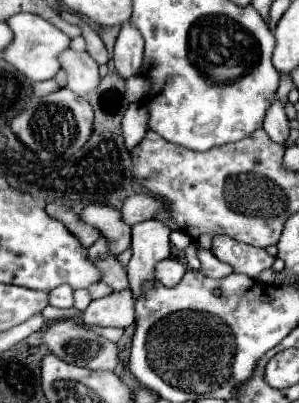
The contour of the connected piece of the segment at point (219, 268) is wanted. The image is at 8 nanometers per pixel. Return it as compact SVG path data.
M194 240L192 244L194 244L196 250L198 250L198 260L202 262L202 268L200 268L202 274L206 274L206 276L210 276L210 278L224 278L224 276L232 274L230 264L220 262L220 260L212 254L212 250L204 250L204 248L200 248L200 244L198 244L196 240Z

